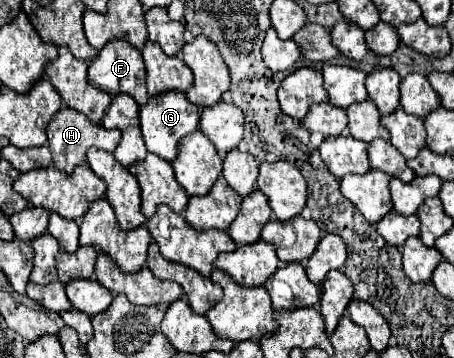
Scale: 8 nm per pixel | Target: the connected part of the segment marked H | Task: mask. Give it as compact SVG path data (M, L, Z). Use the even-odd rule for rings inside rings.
M61 108L49 122L47 126L47 144L51 148L51 156L53 156L53 166L59 168L59 170L65 170L67 174L73 172L75 166L83 164L85 162L85 152L95 146L95 148L101 148L101 150L107 150L107 152L113 152L119 144L119 130L113 128L113 130L107 130L95 122L91 122L85 114L79 114L77 110L69 110L69 108Z

